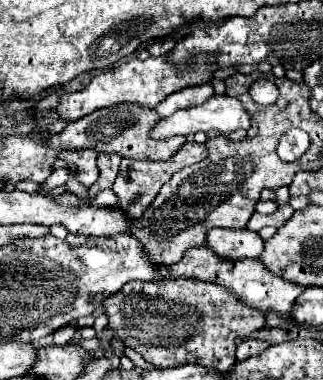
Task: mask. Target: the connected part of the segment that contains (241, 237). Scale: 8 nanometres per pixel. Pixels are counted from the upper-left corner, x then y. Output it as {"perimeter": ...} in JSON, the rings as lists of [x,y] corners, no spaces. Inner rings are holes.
{"perimeter":[[[213,229],[207,235],[207,247],[227,259],[259,257],[263,243],[261,235],[251,229]]]}

